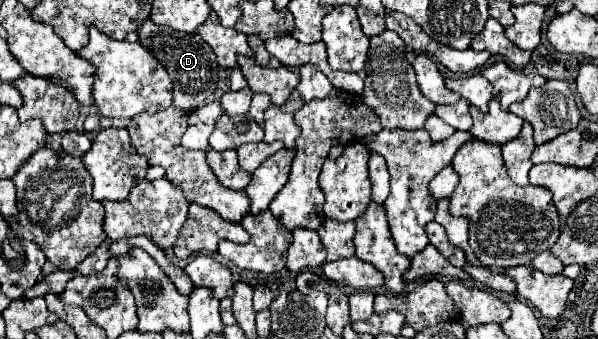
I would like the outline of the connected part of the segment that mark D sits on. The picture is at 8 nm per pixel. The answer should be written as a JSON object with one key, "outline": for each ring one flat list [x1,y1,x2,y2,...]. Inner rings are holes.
{"outline":[[146,21,142,29,138,31,140,43,156,55,156,59,168,69,172,81,174,81,174,101,172,105,190,113,192,109,206,105,212,97,218,81,218,63,212,55,210,45,206,45,198,35,194,33,180,33,168,27,154,25,152,21]]}

